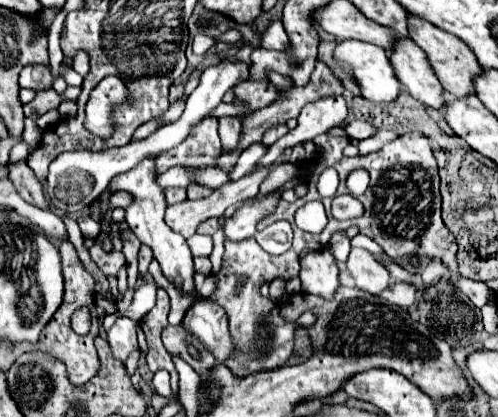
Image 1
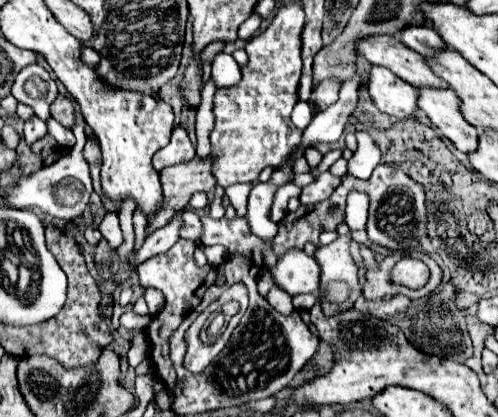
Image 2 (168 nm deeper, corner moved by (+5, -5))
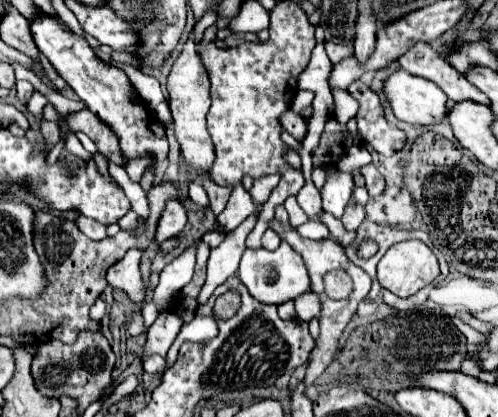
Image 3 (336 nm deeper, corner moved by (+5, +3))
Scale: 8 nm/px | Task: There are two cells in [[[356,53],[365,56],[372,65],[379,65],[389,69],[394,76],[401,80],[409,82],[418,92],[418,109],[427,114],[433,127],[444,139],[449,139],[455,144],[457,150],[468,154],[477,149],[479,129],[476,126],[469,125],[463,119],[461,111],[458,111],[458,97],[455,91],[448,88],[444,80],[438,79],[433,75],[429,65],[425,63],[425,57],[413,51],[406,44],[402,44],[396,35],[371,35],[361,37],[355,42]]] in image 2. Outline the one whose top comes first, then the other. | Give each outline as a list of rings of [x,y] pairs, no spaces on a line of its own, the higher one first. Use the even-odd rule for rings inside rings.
[[[371,35],[355,42],[356,53],[365,56],[372,65],[389,69],[394,76],[409,82],[414,88],[433,86],[446,88],[444,80],[433,75],[425,57],[402,44],[396,35]]]
[[[433,86],[418,87],[416,90],[418,109],[427,114],[442,138],[451,140],[457,150],[465,154],[477,149],[479,129],[463,119],[454,90]]]

